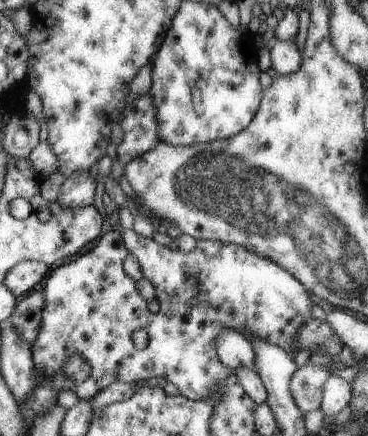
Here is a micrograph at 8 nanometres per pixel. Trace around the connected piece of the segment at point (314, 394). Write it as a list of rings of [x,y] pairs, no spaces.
[[[319,364],[305,365],[293,373],[290,389],[303,414],[320,407],[323,387],[329,375],[331,373]]]

